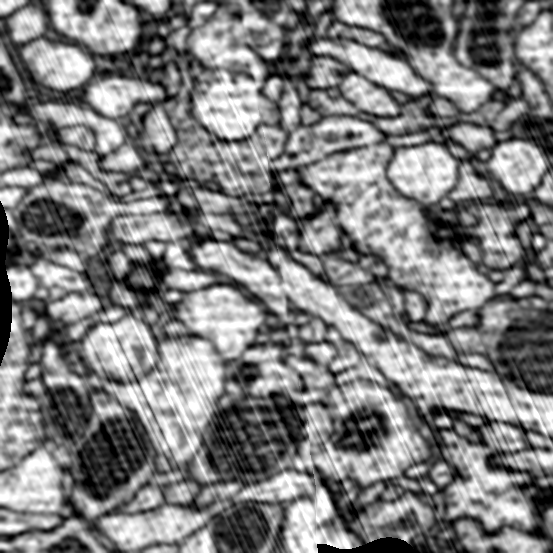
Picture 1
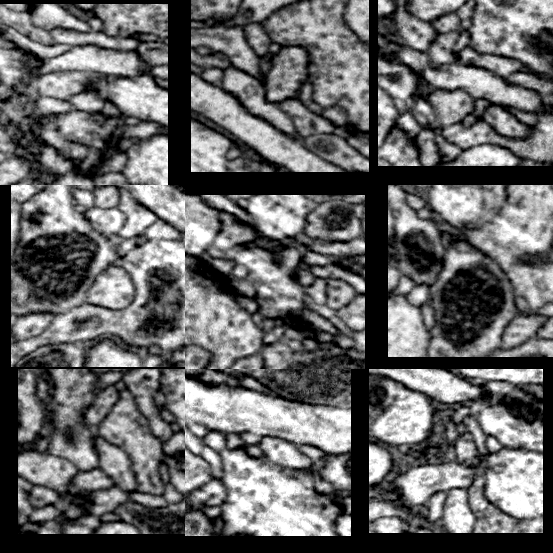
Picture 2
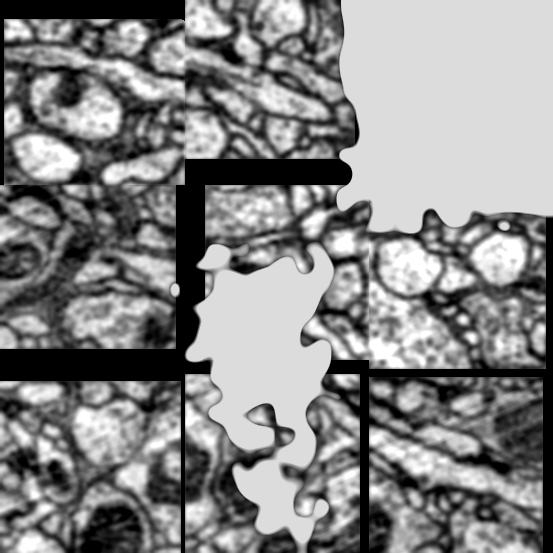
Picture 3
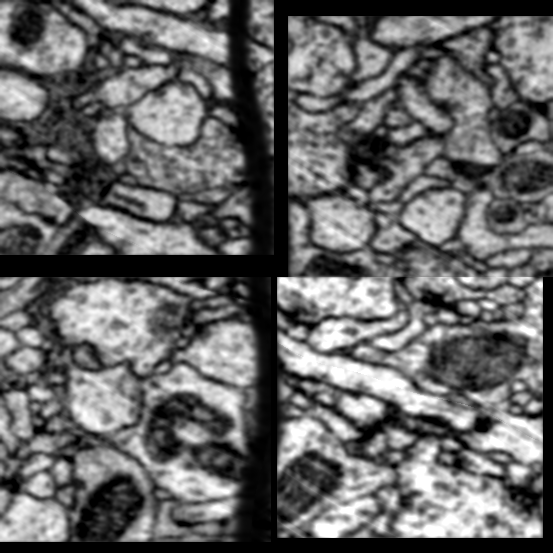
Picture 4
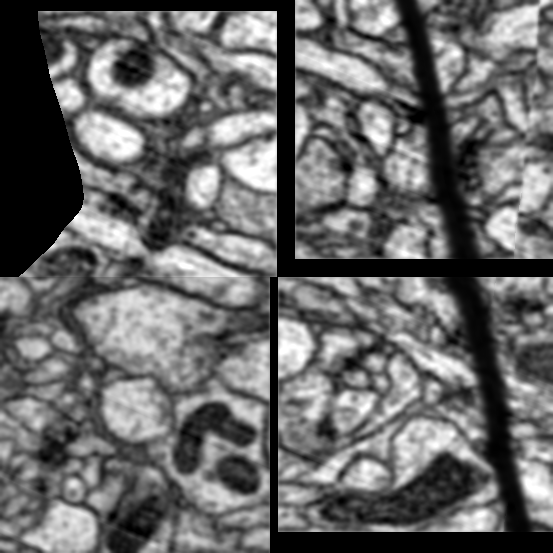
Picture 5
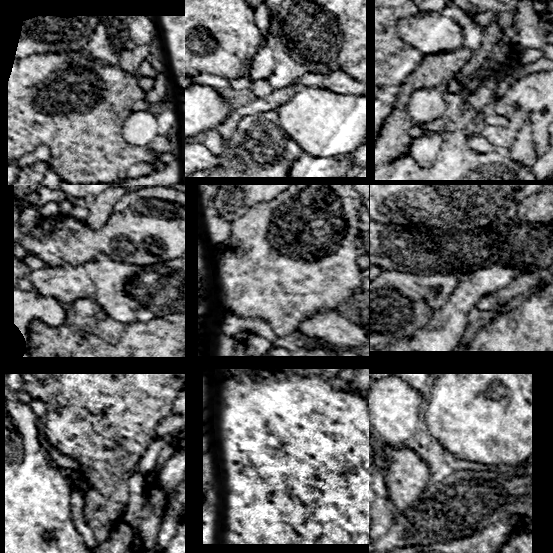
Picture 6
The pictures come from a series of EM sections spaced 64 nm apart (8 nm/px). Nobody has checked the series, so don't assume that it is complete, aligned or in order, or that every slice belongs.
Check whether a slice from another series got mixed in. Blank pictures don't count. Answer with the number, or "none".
6

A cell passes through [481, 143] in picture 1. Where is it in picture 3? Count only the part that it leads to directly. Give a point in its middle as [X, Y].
[476, 233]

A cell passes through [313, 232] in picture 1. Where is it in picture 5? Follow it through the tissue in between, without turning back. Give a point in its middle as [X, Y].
[406, 249]

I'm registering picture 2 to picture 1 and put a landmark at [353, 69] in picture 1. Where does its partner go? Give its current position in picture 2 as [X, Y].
[487, 97]

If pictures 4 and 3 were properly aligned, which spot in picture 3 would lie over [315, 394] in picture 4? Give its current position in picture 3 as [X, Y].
[379, 444]

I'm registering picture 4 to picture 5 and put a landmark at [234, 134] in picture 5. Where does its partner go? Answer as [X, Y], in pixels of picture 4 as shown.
[132, 90]

